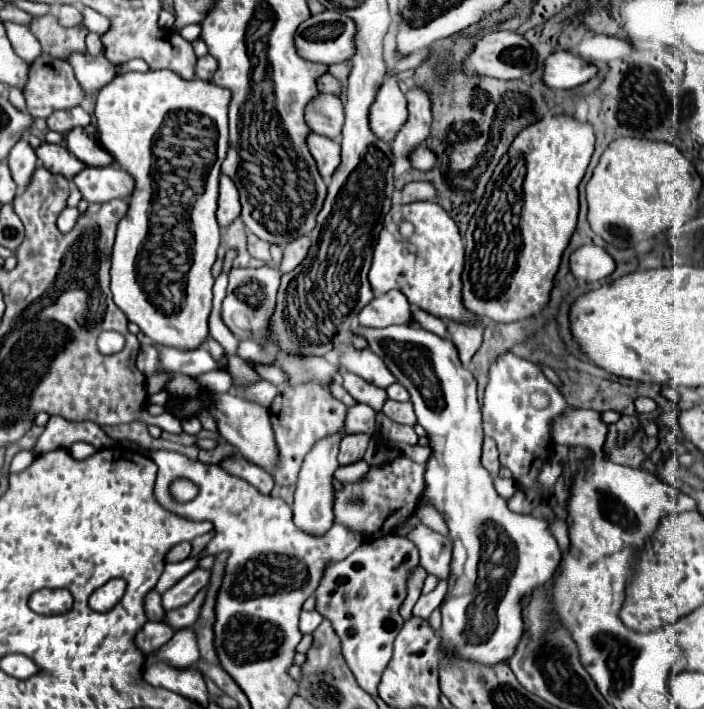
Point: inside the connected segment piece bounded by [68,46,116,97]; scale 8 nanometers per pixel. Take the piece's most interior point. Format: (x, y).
(93, 72)

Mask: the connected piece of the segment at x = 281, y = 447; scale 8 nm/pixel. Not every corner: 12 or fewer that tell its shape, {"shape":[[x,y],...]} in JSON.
{"shape":[[316,381],[280,389],[268,411],[276,485],[296,483],[314,441],[342,429],[346,405]]}

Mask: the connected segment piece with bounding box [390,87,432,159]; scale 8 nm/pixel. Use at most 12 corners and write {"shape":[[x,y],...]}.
{"shape":[[420,87],[406,93],[408,119],[396,133],[394,157],[406,155],[430,135],[432,101]]}

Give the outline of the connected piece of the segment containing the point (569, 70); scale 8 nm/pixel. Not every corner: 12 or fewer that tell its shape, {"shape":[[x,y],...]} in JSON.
{"shape":[[554,51],[544,61],[550,89],[574,89],[598,69],[578,55]]}

